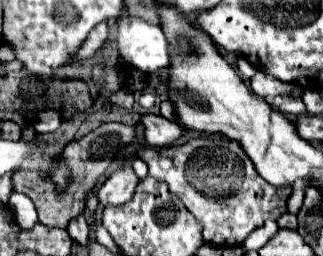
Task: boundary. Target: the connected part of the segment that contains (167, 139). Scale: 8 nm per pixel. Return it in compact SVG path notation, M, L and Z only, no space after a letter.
M145 115L141 117L141 123L145 125L145 139L151 147L169 147L183 135L183 129L177 123L161 115Z

